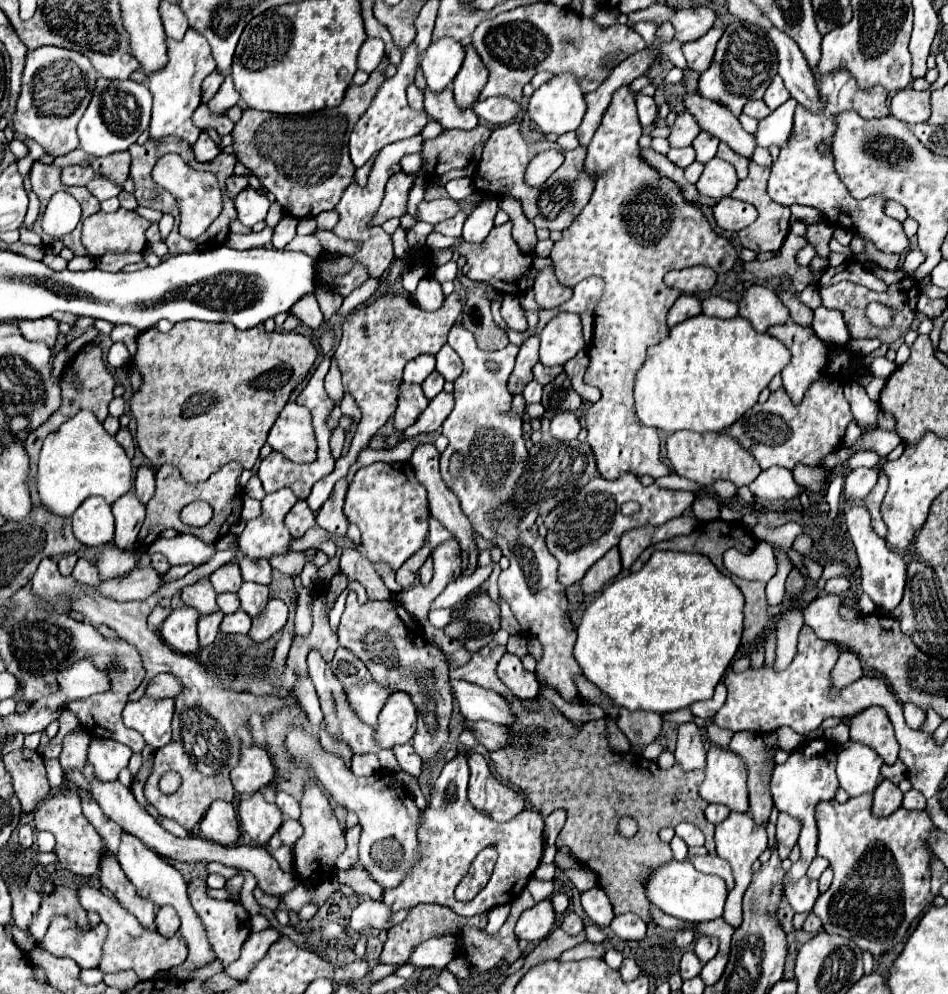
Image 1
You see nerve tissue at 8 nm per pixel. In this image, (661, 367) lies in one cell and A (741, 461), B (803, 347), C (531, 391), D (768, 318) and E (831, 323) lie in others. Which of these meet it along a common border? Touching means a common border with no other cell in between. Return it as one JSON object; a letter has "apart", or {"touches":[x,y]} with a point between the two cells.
{"A":{"touches":[696,431]},"B":{"touches":[785,346]},"C":"apart","D":{"touches":[751,324]},"E":"apart"}

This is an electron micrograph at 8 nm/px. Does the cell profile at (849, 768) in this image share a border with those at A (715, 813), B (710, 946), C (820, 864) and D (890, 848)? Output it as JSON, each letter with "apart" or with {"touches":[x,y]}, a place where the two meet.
{"A":"apart","B":"apart","C":"apart","D":{"touches":[860,794]}}

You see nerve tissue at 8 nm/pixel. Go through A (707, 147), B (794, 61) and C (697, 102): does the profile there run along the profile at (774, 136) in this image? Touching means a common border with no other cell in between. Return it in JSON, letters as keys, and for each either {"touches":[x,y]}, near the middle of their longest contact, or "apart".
{"A":"apart","B":{"touches":[794,99]},"C":{"touches":[755,140]}}

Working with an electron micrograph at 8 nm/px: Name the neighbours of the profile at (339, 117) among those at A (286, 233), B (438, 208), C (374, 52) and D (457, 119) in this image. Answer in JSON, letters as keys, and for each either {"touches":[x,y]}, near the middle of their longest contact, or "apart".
{"A":{"touches":[291,216]},"B":"apart","C":{"touches":[379,63]},"D":"apart"}

